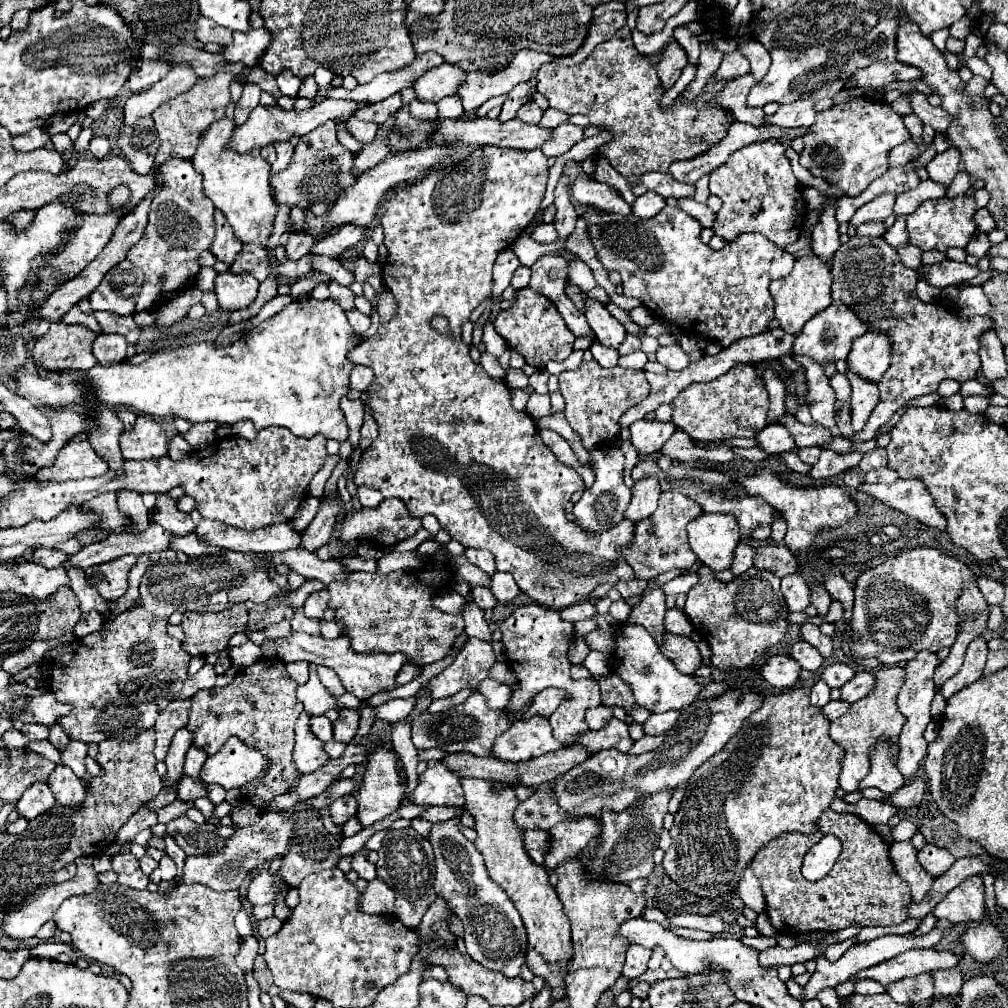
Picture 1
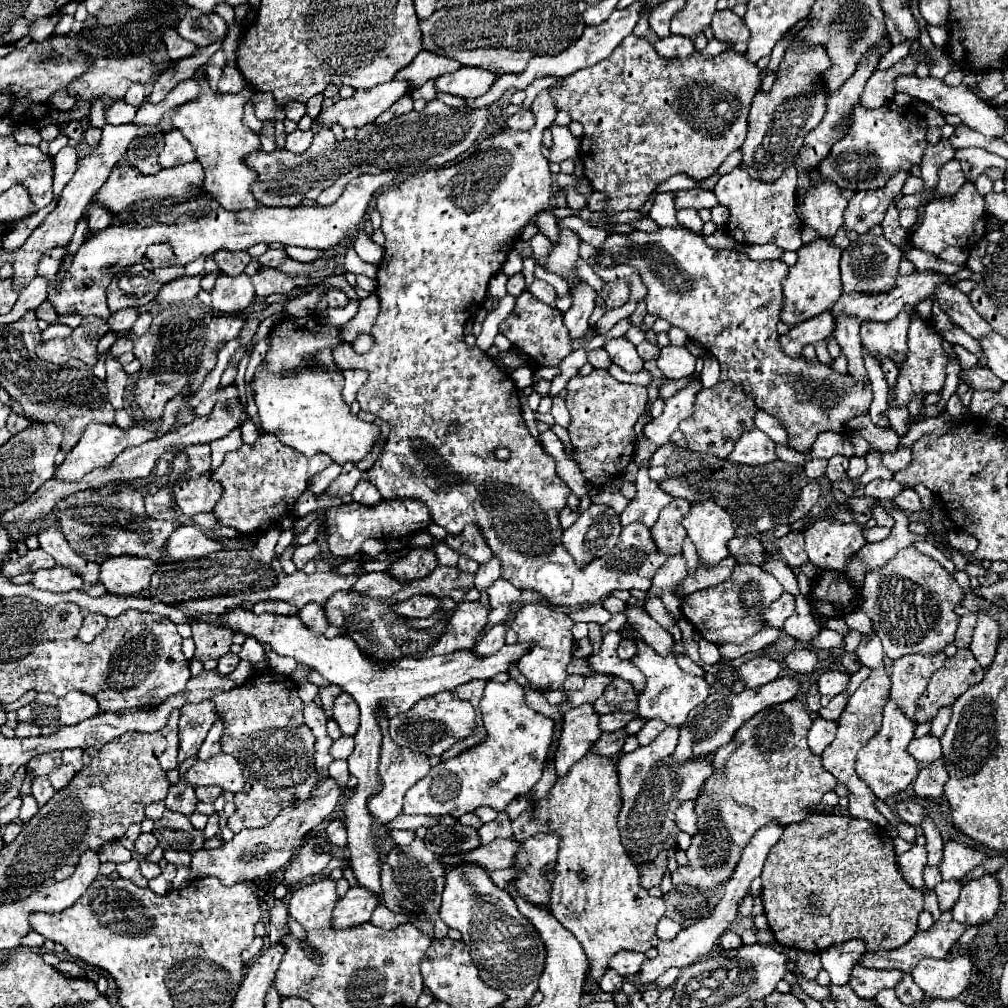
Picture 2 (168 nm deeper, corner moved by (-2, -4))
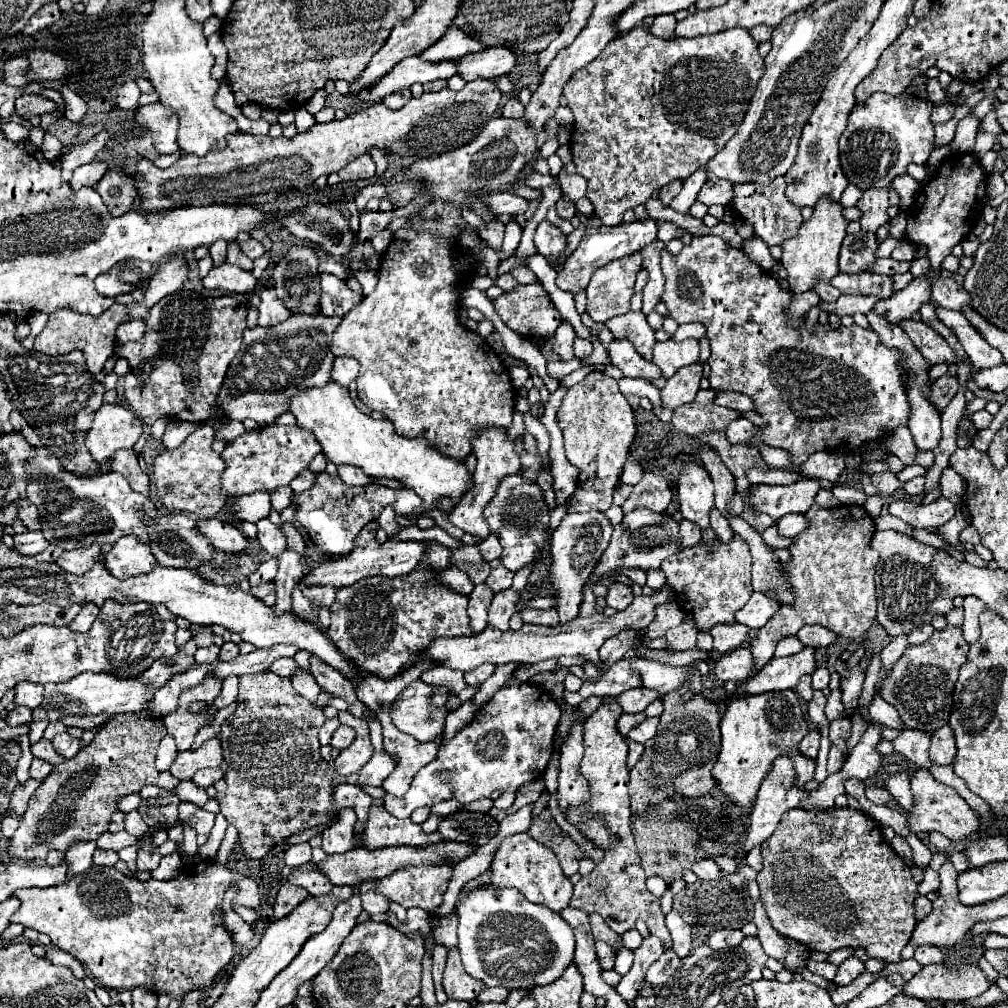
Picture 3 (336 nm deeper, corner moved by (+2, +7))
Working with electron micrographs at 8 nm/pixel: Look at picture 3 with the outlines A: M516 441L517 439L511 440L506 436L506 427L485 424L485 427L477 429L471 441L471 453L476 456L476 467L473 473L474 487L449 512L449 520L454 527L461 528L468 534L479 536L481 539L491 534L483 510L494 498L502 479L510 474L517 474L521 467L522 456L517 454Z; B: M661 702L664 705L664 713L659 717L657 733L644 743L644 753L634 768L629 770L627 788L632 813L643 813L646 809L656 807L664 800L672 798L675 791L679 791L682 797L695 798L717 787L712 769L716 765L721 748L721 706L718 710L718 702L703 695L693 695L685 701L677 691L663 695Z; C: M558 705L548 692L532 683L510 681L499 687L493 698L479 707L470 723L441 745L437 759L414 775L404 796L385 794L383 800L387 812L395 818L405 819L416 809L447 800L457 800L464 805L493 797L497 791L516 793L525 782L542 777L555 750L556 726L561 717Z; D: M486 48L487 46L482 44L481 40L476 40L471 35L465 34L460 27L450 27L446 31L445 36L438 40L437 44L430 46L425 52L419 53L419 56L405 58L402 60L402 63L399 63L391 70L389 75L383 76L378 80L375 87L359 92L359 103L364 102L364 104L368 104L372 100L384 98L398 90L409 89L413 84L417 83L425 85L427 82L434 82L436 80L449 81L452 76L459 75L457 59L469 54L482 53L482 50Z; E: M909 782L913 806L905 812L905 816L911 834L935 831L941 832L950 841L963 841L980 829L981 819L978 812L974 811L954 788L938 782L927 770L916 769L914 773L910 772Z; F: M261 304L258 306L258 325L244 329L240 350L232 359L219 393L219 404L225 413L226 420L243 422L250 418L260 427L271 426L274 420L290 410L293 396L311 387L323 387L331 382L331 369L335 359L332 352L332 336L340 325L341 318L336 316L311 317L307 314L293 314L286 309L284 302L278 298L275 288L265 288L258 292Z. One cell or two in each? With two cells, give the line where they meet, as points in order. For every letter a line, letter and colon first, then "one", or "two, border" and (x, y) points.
A: one
B: one
C: one
D: two, border (418, 56), (435, 62), (439, 59), (456, 60)
E: one
F: two, border (291, 315), (274, 326), (264, 327), (258, 325)

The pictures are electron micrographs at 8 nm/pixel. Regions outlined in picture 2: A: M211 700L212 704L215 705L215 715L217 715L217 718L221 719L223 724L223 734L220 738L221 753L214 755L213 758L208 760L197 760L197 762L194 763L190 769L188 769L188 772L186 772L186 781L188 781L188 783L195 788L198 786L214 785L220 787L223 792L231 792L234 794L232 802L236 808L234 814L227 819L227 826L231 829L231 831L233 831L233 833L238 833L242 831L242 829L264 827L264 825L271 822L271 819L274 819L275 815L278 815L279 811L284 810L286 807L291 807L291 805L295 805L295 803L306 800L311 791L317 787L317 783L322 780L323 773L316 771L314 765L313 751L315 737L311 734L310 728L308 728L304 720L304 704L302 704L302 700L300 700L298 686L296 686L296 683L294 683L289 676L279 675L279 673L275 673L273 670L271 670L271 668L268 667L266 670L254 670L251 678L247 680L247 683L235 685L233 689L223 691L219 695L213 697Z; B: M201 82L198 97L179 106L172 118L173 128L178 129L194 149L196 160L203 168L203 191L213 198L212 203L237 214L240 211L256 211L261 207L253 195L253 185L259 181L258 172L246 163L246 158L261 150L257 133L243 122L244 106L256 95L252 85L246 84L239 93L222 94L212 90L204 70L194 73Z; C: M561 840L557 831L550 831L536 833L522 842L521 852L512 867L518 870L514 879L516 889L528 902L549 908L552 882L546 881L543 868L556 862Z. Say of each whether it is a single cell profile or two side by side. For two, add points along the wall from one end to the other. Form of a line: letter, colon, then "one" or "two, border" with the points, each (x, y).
A: two, border (221, 752), (231, 754), (241, 764), (241, 772), (246, 781), (241, 789), (234, 794)
B: one
C: one

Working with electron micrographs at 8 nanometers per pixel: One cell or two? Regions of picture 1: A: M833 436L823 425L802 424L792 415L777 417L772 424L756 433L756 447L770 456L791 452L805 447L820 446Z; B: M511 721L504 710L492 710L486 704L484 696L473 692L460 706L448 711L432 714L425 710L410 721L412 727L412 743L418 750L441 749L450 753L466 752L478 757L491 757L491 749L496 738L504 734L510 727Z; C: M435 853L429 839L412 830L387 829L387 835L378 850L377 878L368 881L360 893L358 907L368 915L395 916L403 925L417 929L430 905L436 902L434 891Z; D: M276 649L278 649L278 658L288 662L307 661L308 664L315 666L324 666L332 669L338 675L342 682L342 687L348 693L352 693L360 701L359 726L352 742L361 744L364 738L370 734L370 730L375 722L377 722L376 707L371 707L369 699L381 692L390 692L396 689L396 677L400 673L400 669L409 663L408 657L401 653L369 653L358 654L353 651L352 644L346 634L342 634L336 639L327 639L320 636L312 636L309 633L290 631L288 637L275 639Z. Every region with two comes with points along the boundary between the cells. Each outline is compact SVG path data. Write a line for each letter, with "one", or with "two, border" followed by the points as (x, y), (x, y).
A: two, border (774, 422), (782, 424), (787, 429), (796, 449)
B: one
C: two, border (377, 878), (381, 878), (394, 891), (392, 914)
D: one

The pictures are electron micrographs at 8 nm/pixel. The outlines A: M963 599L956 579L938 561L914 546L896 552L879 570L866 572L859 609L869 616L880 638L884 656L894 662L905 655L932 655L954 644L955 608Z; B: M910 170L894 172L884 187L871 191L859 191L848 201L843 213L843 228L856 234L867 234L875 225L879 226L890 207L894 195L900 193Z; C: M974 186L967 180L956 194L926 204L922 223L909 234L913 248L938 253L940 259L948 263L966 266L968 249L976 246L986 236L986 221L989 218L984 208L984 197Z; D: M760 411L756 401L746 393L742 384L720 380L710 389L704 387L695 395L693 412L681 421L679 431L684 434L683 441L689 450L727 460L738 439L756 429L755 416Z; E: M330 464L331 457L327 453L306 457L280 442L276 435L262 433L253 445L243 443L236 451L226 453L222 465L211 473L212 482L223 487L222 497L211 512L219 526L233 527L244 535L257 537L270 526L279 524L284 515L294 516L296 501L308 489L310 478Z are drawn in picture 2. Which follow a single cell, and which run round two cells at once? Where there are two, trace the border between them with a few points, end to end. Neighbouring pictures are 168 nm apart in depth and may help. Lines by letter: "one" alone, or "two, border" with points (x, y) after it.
A: one
B: one
C: two, border (967, 249), (961, 246), (950, 245), (938, 253)
D: one
E: one

